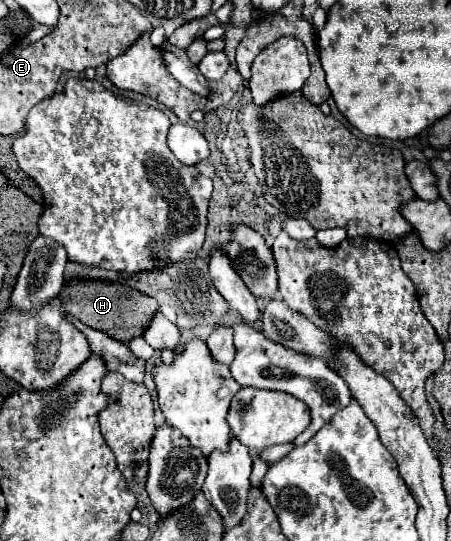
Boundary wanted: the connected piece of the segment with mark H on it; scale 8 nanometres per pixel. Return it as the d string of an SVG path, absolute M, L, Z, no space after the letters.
M71 280L63 286L59 300L61 300L61 306L65 306L69 314L79 318L83 324L95 330L101 330L125 344L137 336L143 336L145 326L149 326L149 322L153 320L153 314L157 314L159 310L157 300L133 288L127 288L125 284L103 282L103 280Z

